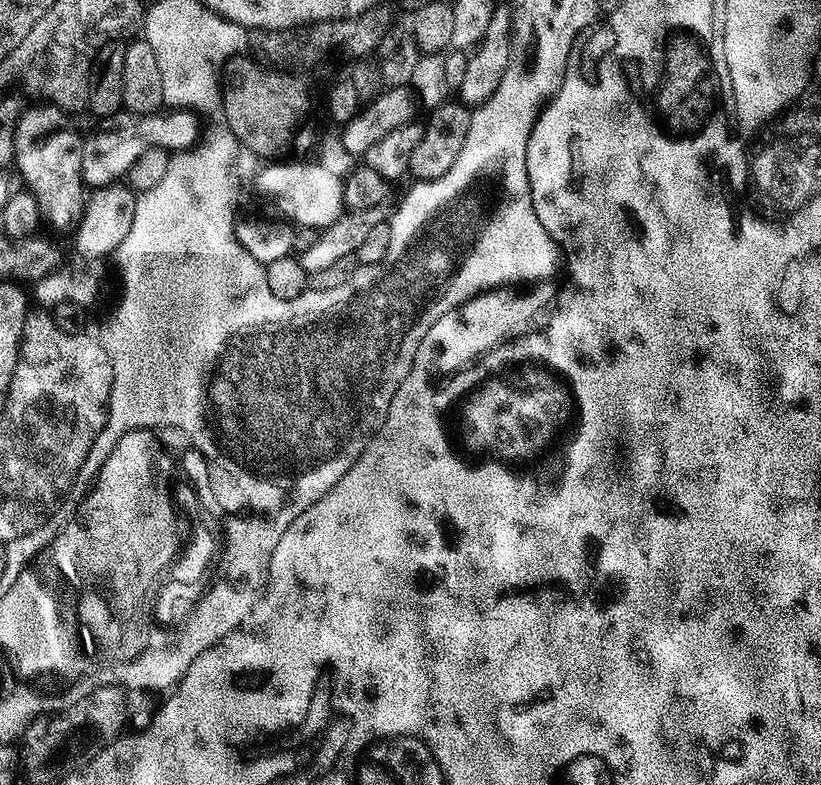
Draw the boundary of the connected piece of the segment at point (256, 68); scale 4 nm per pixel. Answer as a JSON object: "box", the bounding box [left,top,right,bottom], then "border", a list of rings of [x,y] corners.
{"box":[222,55,308,158],"border":[[[247,55],[232,57],[222,68],[223,123],[256,156],[280,158],[308,124],[308,96],[299,79],[273,70]]]}

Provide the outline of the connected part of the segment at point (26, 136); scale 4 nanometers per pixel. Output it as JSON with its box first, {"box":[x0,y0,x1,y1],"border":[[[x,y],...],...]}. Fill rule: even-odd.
{"box":[15,102,86,232],"border":[[[47,102],[37,103],[37,108],[25,107],[19,120],[16,121],[16,154],[15,167],[20,167],[20,176],[25,180],[27,191],[38,202],[40,215],[45,225],[64,232],[75,229],[80,223],[84,213],[84,201],[86,199],[86,185],[82,174],[82,150],[85,137],[76,133],[76,128],[71,124],[69,113]]]}

